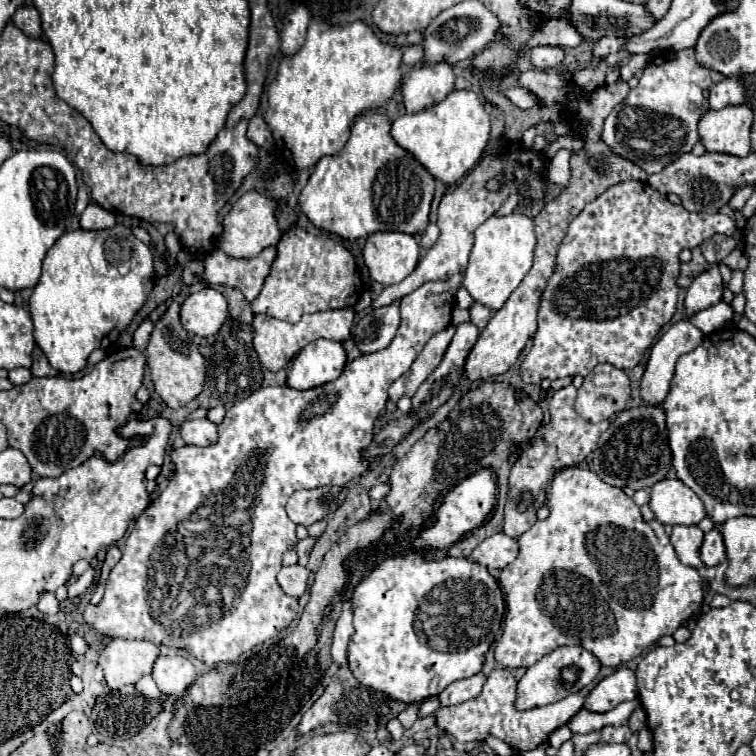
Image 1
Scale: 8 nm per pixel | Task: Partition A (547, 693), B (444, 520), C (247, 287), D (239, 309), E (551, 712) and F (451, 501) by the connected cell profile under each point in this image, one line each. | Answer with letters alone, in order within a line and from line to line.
A
B F
C
D
E

